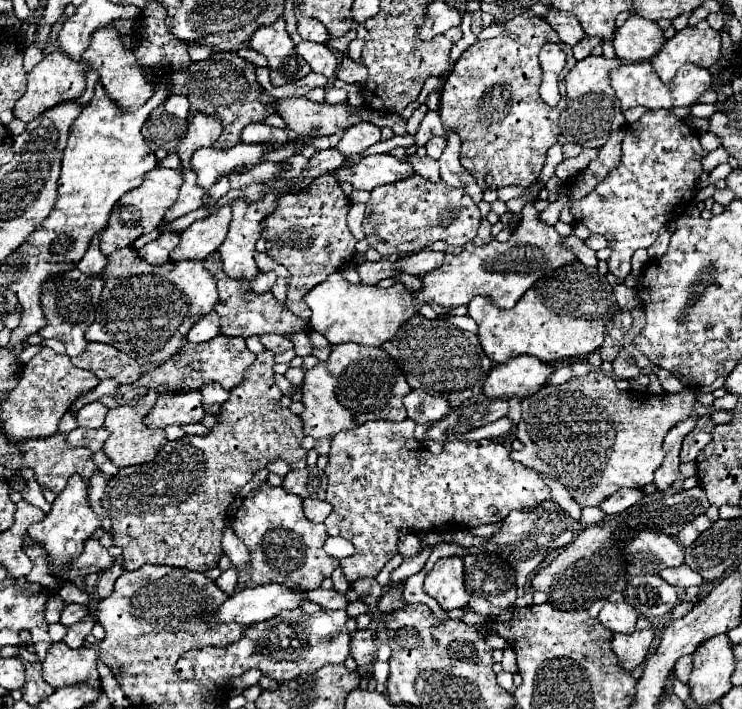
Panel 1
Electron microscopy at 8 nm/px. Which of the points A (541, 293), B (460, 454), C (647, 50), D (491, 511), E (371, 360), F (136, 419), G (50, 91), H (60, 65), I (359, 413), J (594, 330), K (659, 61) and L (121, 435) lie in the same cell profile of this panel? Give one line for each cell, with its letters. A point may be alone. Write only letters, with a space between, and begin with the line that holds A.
A J
B D
C
E I
F L
G H
K

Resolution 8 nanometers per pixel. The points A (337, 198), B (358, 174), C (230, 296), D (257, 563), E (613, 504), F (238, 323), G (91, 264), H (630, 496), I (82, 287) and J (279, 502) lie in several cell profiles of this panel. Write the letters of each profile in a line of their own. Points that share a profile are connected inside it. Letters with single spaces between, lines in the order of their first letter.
A
B
C F
D J
E H
G
I

